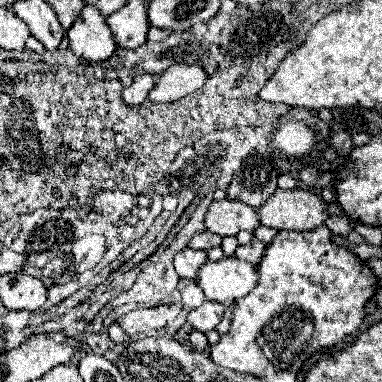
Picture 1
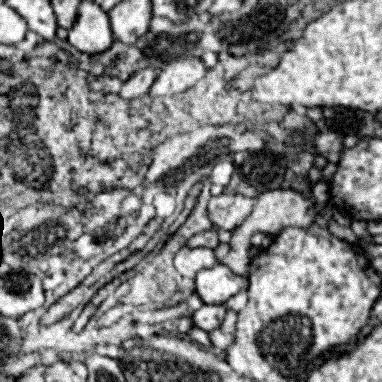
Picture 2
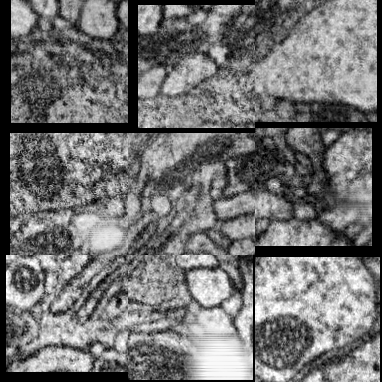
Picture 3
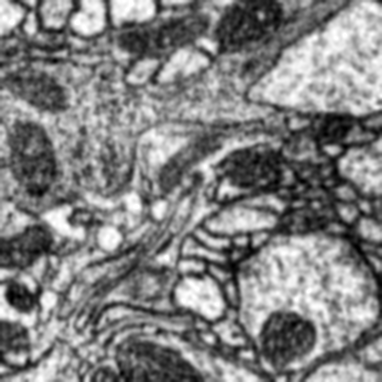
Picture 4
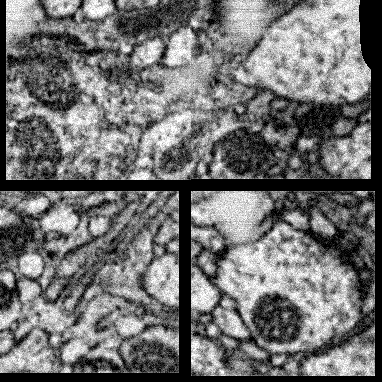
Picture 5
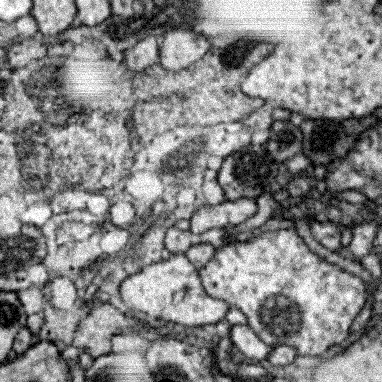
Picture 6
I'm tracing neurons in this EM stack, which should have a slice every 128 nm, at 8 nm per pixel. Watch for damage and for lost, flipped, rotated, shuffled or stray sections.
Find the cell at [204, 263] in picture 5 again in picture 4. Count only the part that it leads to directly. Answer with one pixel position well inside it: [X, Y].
[223, 275]

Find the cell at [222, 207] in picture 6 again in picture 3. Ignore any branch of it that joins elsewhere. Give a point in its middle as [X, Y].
[265, 204]

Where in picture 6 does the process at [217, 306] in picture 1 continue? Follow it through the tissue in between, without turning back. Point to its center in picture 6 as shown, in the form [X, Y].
[245, 338]

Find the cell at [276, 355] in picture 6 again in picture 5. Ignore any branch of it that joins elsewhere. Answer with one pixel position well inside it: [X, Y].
[250, 347]

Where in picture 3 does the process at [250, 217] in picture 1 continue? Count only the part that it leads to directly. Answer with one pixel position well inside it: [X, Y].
[246, 202]

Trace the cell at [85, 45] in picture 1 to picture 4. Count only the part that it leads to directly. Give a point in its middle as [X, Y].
[88, 21]

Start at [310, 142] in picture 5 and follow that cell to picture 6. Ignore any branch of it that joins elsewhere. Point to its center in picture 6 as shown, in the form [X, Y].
[298, 163]

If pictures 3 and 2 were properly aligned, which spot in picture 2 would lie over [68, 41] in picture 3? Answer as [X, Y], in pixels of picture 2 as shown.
[58, 46]

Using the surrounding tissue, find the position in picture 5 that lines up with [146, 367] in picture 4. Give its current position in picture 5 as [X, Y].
[143, 361]

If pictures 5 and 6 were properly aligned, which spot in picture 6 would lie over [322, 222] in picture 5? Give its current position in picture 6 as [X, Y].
[330, 229]

